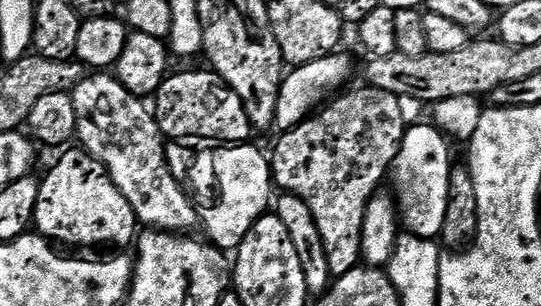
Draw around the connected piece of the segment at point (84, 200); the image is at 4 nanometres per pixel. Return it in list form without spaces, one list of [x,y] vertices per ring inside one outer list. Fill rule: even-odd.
[[[68,149],[64,155],[48,171],[48,176],[43,176],[38,193],[38,205],[36,206],[36,218],[34,227],[39,234],[49,241],[61,239],[72,247],[104,247],[107,243],[113,243],[116,249],[133,242],[138,235],[138,220],[130,201],[122,195],[118,185],[108,176],[108,171],[94,156],[83,149]]]

